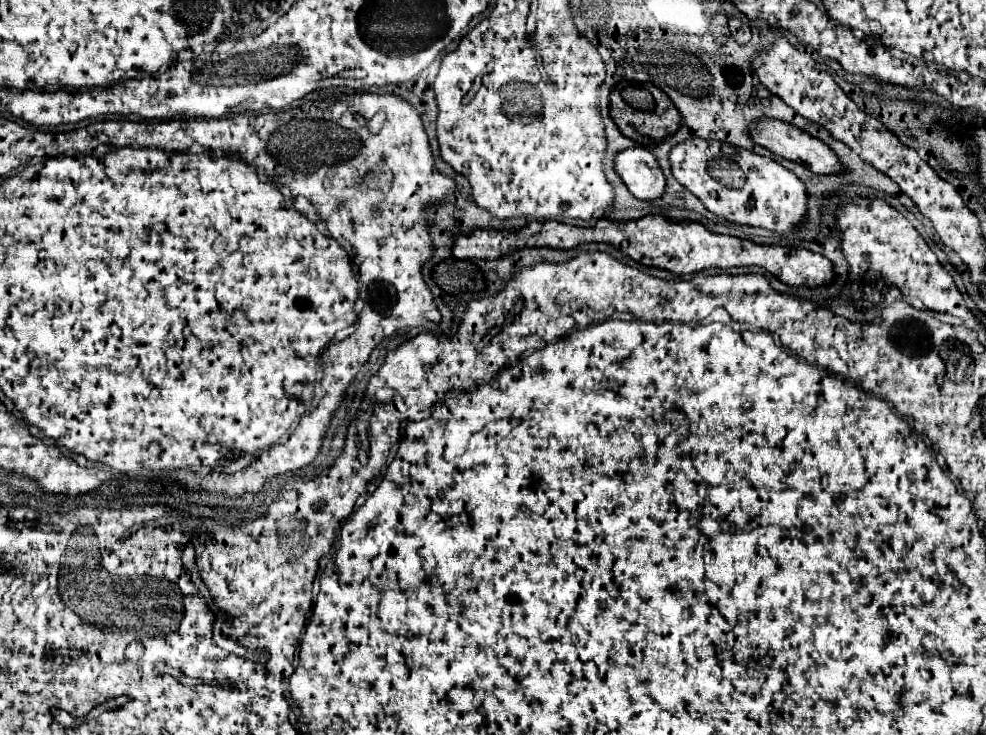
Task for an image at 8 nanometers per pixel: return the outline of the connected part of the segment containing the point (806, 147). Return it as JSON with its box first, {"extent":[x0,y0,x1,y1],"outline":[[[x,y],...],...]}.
{"extent":[751,119,845,175],"outline":[[[761,119],[753,131],[751,131],[755,143],[767,147],[771,153],[779,155],[779,157],[785,157],[793,163],[803,163],[805,167],[809,167],[815,175],[839,175],[839,173],[845,173],[845,167],[843,163],[839,161],[839,157],[833,153],[833,149],[829,145],[825,145],[823,141],[807,135],[805,131],[793,127],[793,125],[787,125],[783,121],[773,121],[773,119]]]}

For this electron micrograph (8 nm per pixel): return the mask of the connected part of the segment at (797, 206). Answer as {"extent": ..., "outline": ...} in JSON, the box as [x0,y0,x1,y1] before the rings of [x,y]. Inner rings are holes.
{"extent":[671,139,809,233],"outline":[[[687,139],[671,149],[671,167],[677,181],[687,187],[695,197],[701,199],[701,203],[715,213],[717,217],[739,223],[739,225],[751,225],[751,227],[763,227],[767,231],[785,231],[785,233],[797,233],[803,219],[807,219],[809,201],[807,201],[807,187],[805,183],[789,169],[773,161],[771,157],[757,155],[747,149],[737,149],[733,145],[725,145],[721,141],[705,141],[705,139]]]}

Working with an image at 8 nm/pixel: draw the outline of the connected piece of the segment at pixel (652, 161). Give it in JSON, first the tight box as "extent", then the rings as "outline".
{"extent":[615,147,665,201],"outline":[[[631,147],[617,155],[615,169],[627,189],[643,201],[655,201],[665,195],[665,175],[659,161],[645,147]]]}

